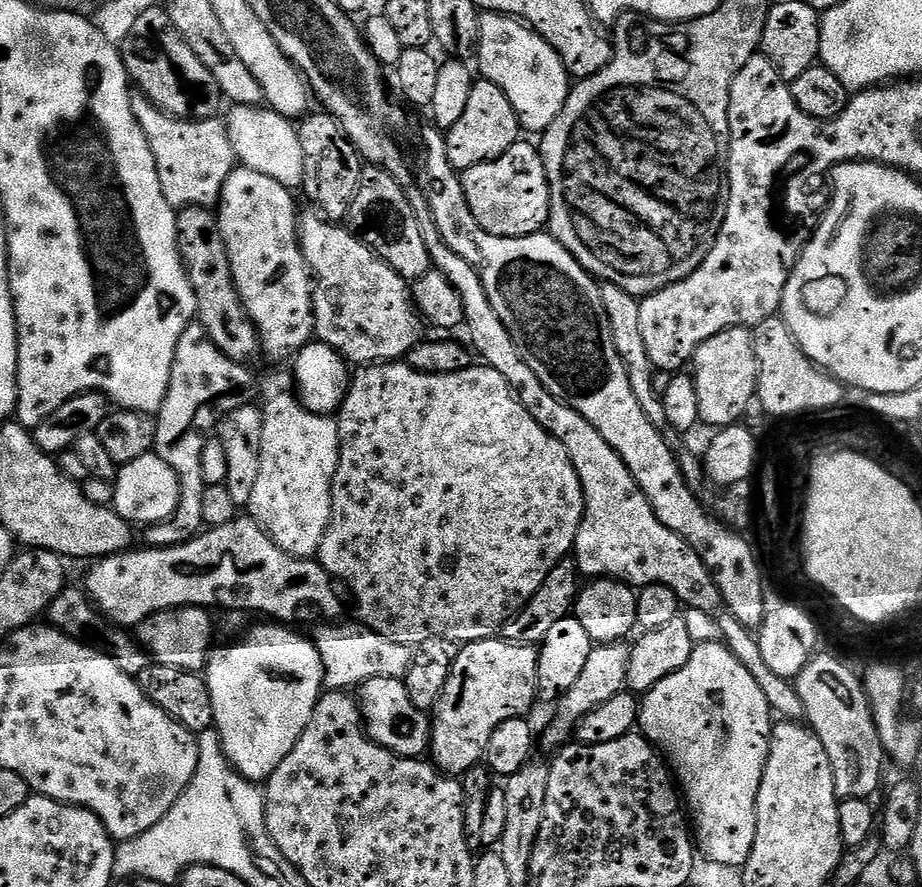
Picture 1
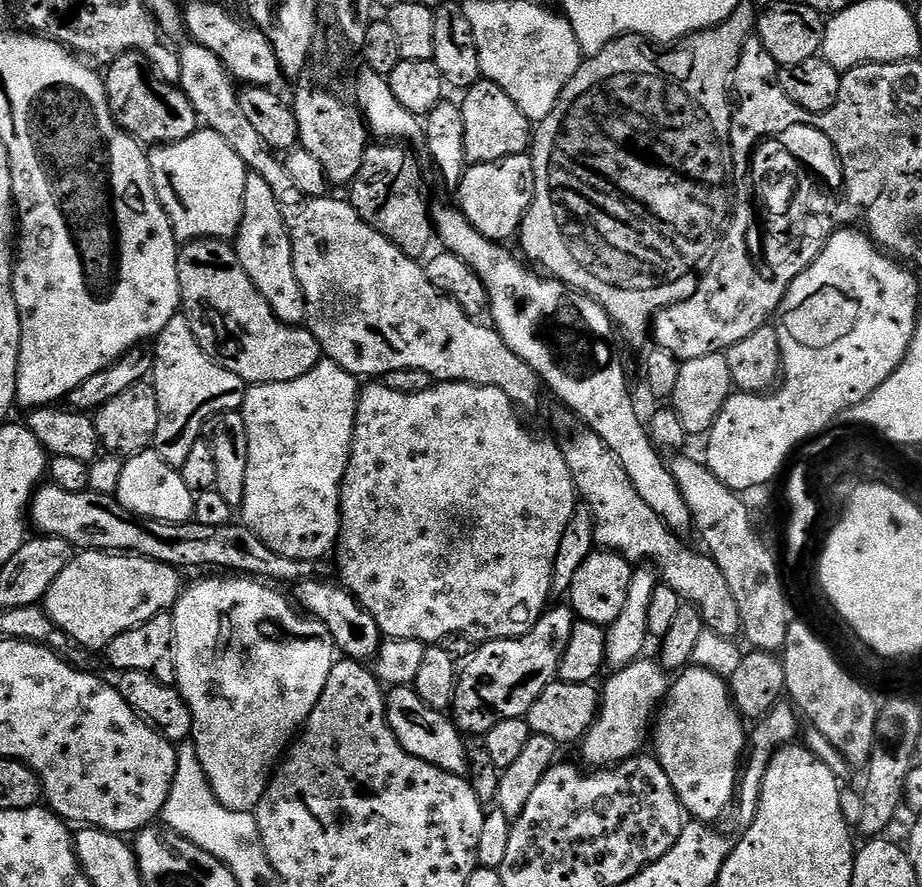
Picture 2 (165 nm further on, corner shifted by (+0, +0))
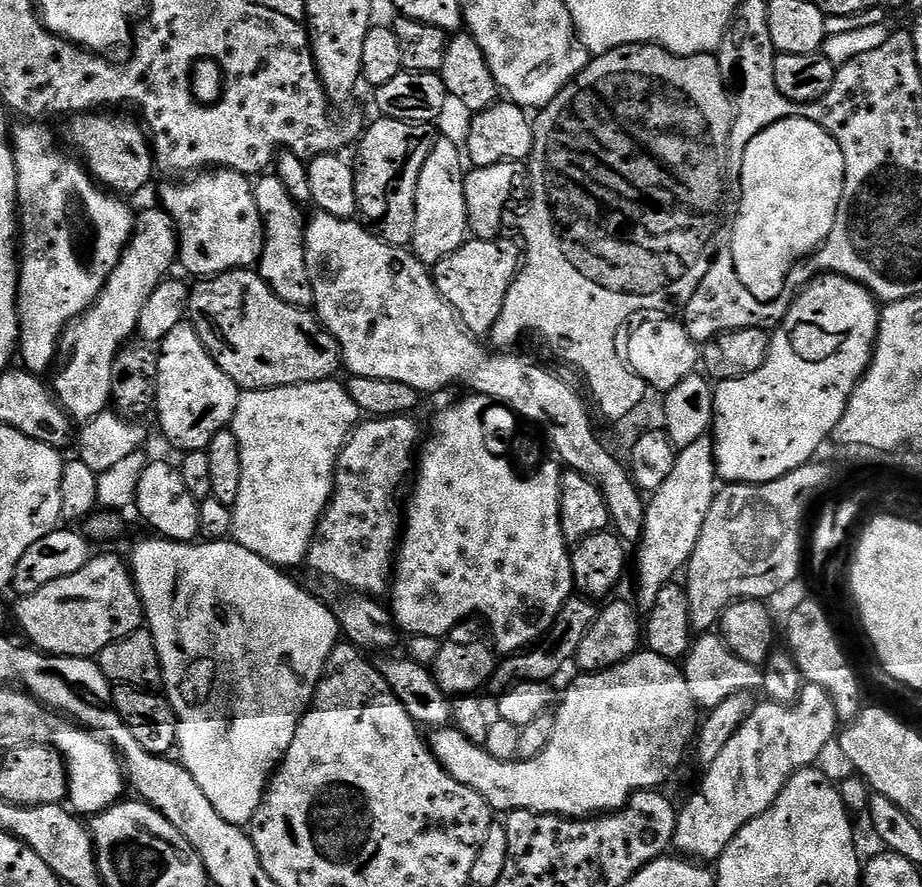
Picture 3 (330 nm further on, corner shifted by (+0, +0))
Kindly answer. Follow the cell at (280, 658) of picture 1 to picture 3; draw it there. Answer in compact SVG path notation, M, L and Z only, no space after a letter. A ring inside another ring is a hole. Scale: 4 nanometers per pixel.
M152 538L156 540L140 540L132 548L132 560L130 559L130 567L132 570L132 580L136 583L136 589L140 595L140 601L144 607L144 618L146 627L151 632L154 638L154 646L158 650L158 658L160 659L160 669L164 671L164 678L162 681L163 691L166 693L168 700L172 703L172 709L178 721L178 738L176 739L178 745L179 763L184 765L184 769L194 778L194 782L198 782L198 786L202 786L202 794L206 794L206 798L210 798L210 806L214 806L214 810L218 810L218 814L222 814L222 818L226 818L226 822L231 824L239 824L241 826L251 825L254 814L258 810L258 806L264 797L264 791L268 788L268 782L272 779L274 773L279 769L280 763L284 760L284 755L290 750L290 742L294 742L294 734L300 725L300 719L304 717L304 713L308 711L312 699L316 697L316 687L324 678L324 670L328 666L328 659L330 654L335 650L338 641L341 639L342 633L340 631L340 624L334 618L334 614L330 609L324 605L324 601L320 599L319 595L307 592L304 588L299 588L294 581L291 580L291 575L285 574L276 565L266 562L262 558L258 558L258 554L254 554L250 550L246 550L240 544L233 542L231 539L214 540L211 542L189 542L187 544L179 544L177 540L169 540L167 538Z

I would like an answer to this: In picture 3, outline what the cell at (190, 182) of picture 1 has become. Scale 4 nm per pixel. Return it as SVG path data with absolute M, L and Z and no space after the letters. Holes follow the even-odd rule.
M229 168L204 170L185 180L188 180L185 184L168 182L172 184L161 190L161 201L159 200L164 211L176 223L176 231L180 238L179 267L184 267L192 278L207 278L235 268L252 268L259 265L260 255L264 249L264 223L260 221L253 181Z

